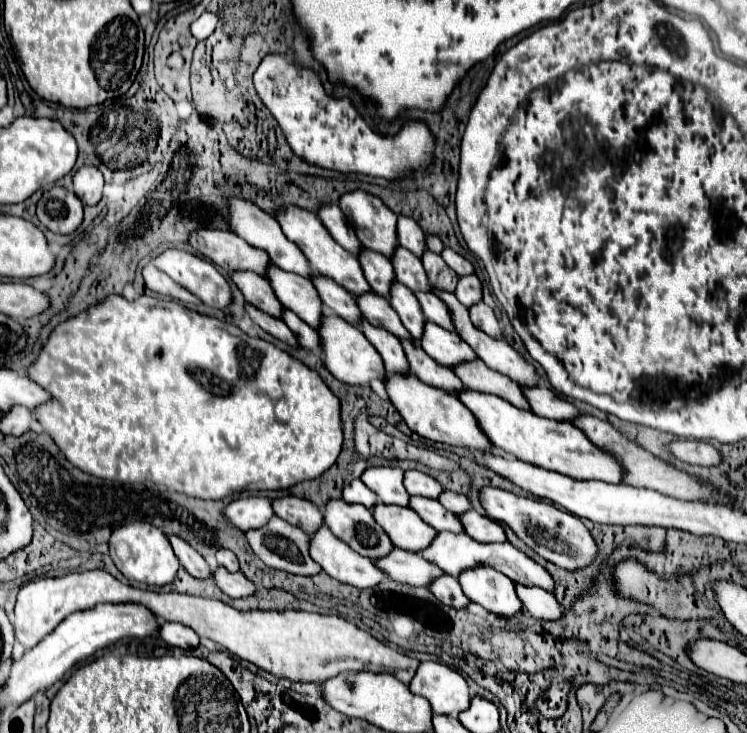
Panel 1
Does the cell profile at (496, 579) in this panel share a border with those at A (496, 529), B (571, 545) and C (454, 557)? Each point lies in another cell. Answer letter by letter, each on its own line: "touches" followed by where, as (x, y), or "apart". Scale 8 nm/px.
A: apart
B: apart
C: touches (492, 568)

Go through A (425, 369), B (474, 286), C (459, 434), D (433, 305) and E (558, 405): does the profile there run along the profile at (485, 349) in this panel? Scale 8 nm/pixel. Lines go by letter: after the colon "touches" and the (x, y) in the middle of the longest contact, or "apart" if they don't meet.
A: apart
B: touches (460, 301)
C: apart
D: touches (448, 308)
E: touches (531, 386)

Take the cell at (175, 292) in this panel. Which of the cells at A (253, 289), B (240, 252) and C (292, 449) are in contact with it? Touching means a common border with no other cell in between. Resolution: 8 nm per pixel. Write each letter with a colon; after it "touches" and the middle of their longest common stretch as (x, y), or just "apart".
A: apart
B: apart
C: touches (168, 298)

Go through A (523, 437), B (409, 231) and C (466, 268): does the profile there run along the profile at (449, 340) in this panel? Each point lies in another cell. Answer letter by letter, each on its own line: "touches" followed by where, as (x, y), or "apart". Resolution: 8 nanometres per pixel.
A: apart
B: apart
C: apart

